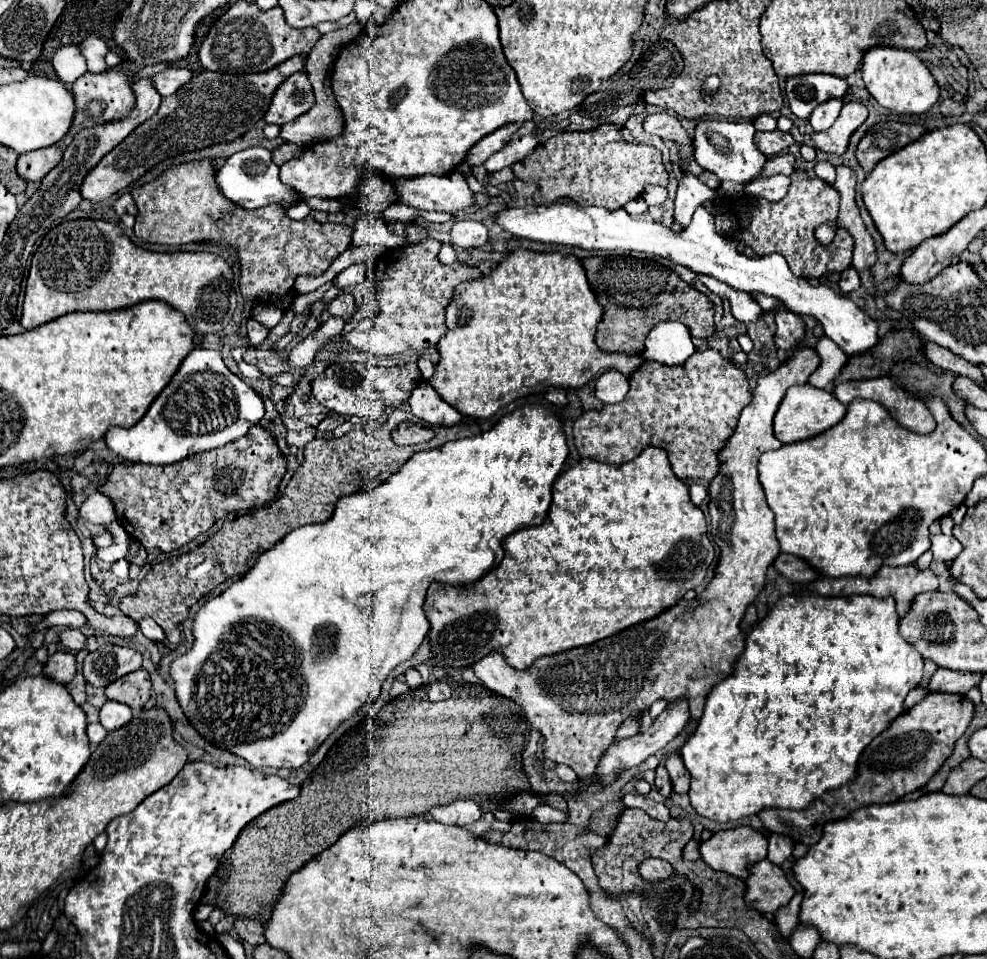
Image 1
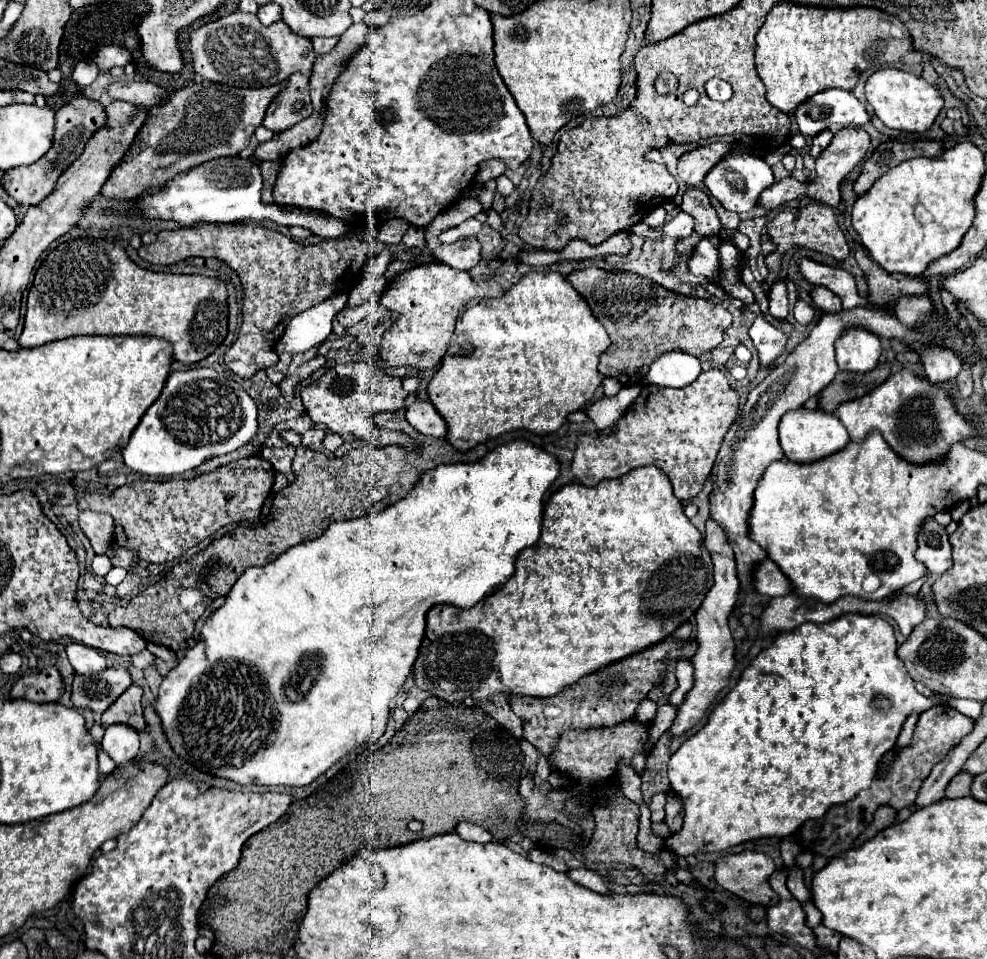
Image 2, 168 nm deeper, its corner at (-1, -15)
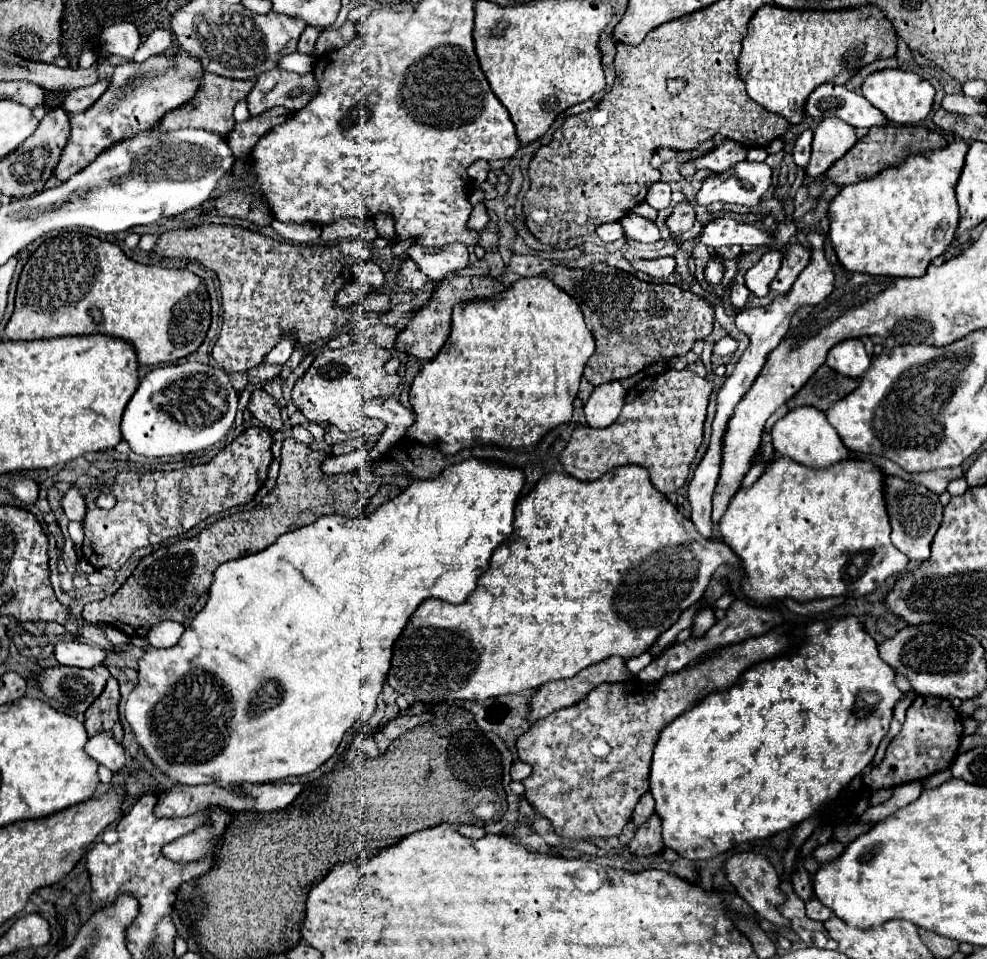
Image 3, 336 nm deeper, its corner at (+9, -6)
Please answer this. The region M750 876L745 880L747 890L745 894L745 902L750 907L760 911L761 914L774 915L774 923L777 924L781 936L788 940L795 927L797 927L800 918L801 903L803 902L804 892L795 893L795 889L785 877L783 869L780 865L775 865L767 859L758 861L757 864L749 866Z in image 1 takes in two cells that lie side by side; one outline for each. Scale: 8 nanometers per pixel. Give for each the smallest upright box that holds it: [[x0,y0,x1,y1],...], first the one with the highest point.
[[745,859,796,914],[774,892,804,940]]

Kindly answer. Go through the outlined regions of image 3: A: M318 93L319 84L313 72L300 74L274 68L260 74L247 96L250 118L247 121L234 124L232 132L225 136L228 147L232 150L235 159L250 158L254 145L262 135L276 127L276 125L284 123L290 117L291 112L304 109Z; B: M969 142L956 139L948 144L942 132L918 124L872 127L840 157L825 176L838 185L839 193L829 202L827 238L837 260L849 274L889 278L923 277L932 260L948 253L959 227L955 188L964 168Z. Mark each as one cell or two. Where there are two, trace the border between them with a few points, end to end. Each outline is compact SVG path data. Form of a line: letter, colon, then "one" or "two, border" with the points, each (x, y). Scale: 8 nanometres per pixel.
A: two, border (290, 112), (285, 107), (278, 105), (251, 116)
B: two, border (948, 145), (910, 154), (874, 176), (846, 184), (841, 188)

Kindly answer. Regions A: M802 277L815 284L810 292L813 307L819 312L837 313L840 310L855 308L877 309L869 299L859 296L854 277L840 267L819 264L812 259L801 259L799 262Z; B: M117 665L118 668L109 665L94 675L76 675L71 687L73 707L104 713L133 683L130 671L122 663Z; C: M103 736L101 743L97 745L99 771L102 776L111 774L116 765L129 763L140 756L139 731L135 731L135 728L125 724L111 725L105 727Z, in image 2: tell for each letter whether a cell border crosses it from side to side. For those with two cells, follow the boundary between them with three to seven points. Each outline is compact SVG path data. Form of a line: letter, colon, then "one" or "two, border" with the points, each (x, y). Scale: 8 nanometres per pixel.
A: two, border (816, 285), (827, 287), (836, 294), (841, 301), (842, 309)
B: one
C: two, border (98, 745), (107, 754), (117, 764)

